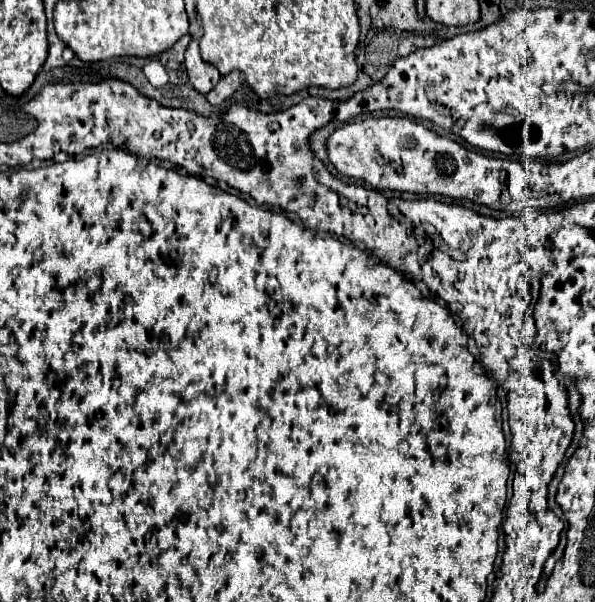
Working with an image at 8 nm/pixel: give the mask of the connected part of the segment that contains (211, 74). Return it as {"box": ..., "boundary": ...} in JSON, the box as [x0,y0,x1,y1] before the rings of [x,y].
{"box":[185,41,221,93],"boundary":[[[191,41],[187,51],[185,51],[185,67],[187,67],[187,75],[191,85],[199,91],[199,93],[209,93],[217,81],[221,79],[219,71],[207,63],[203,63],[201,55],[199,55],[199,43]]]}

